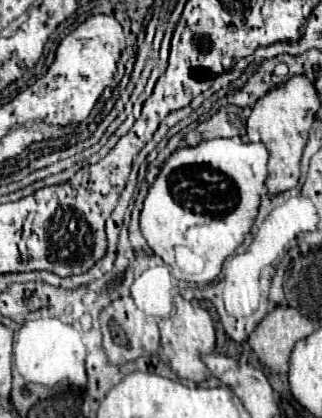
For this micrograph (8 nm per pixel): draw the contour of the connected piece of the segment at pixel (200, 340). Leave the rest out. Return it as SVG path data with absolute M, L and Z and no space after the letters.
M178 295L174 317L160 321L160 333L162 333L162 351L168 355L172 371L178 377L194 381L194 383L206 381L208 369L206 369L206 365L202 363L200 357L204 353L212 353L214 347L216 347L214 325L212 325L208 311L201 308L196 300L188 301Z

